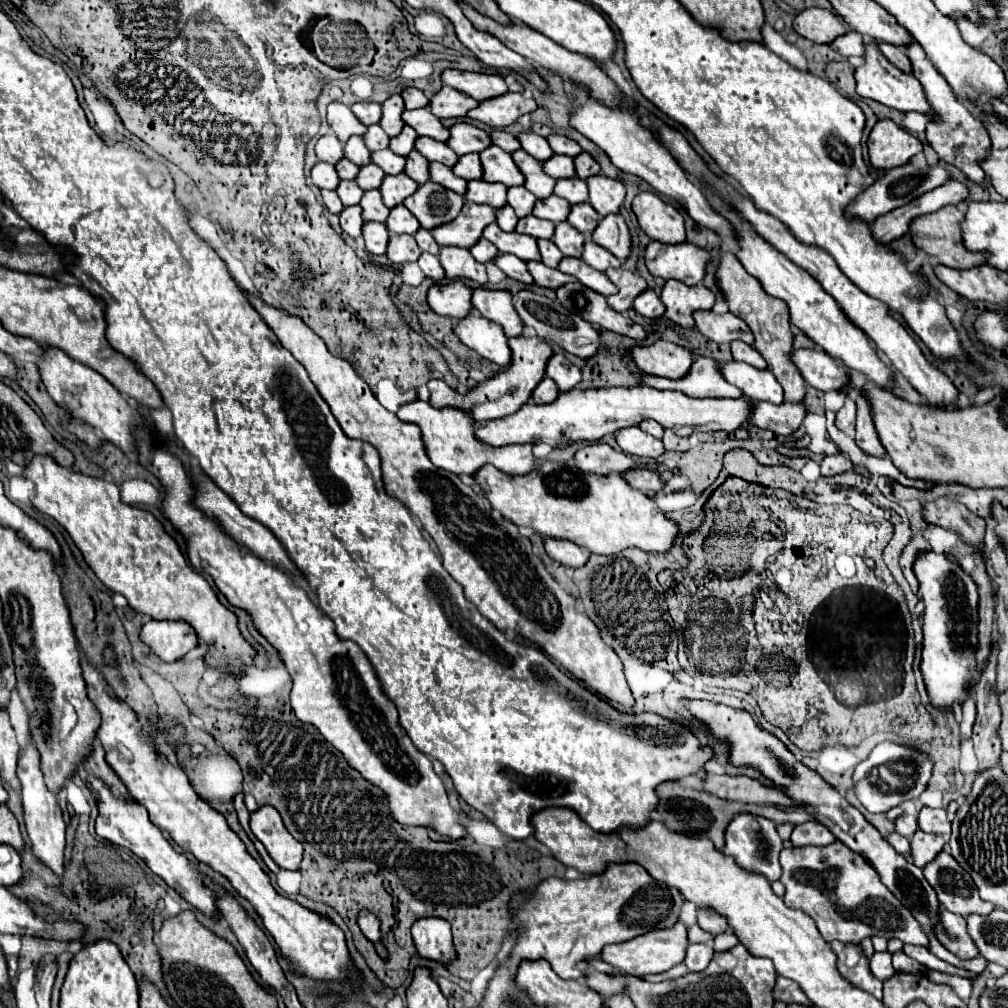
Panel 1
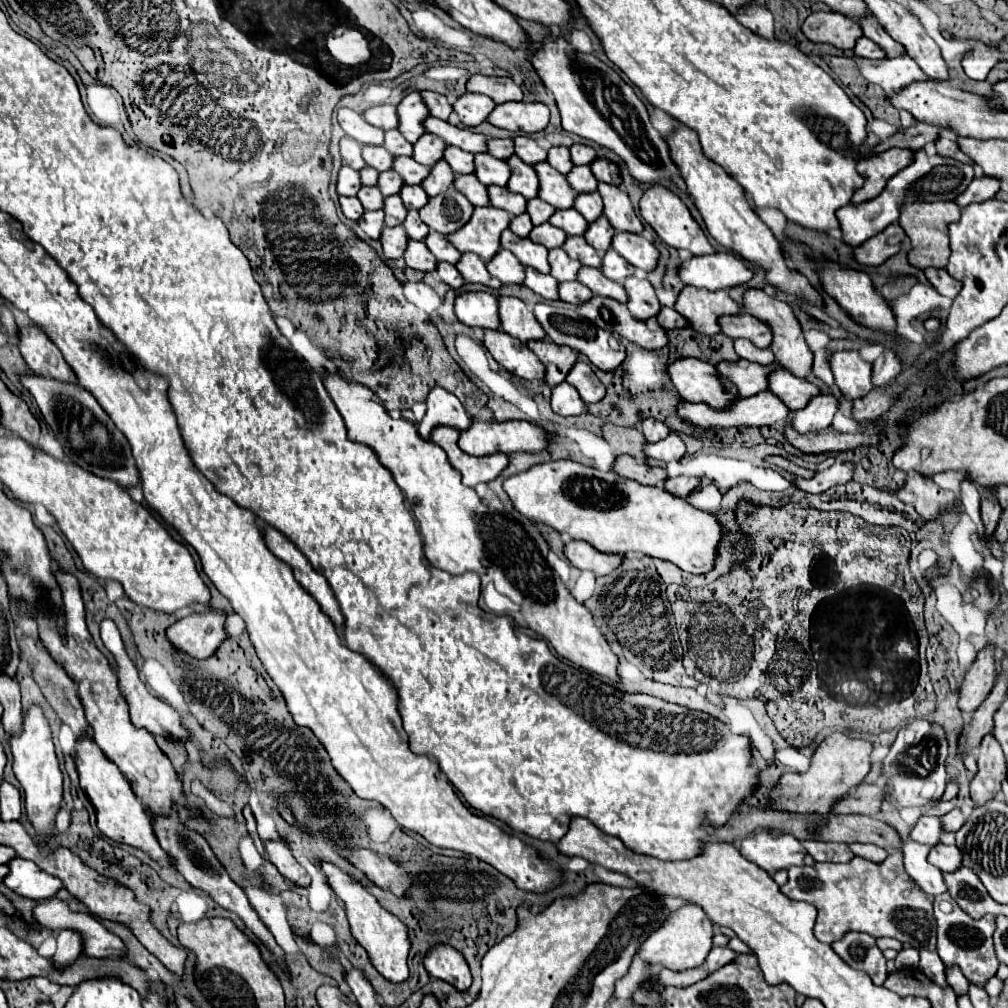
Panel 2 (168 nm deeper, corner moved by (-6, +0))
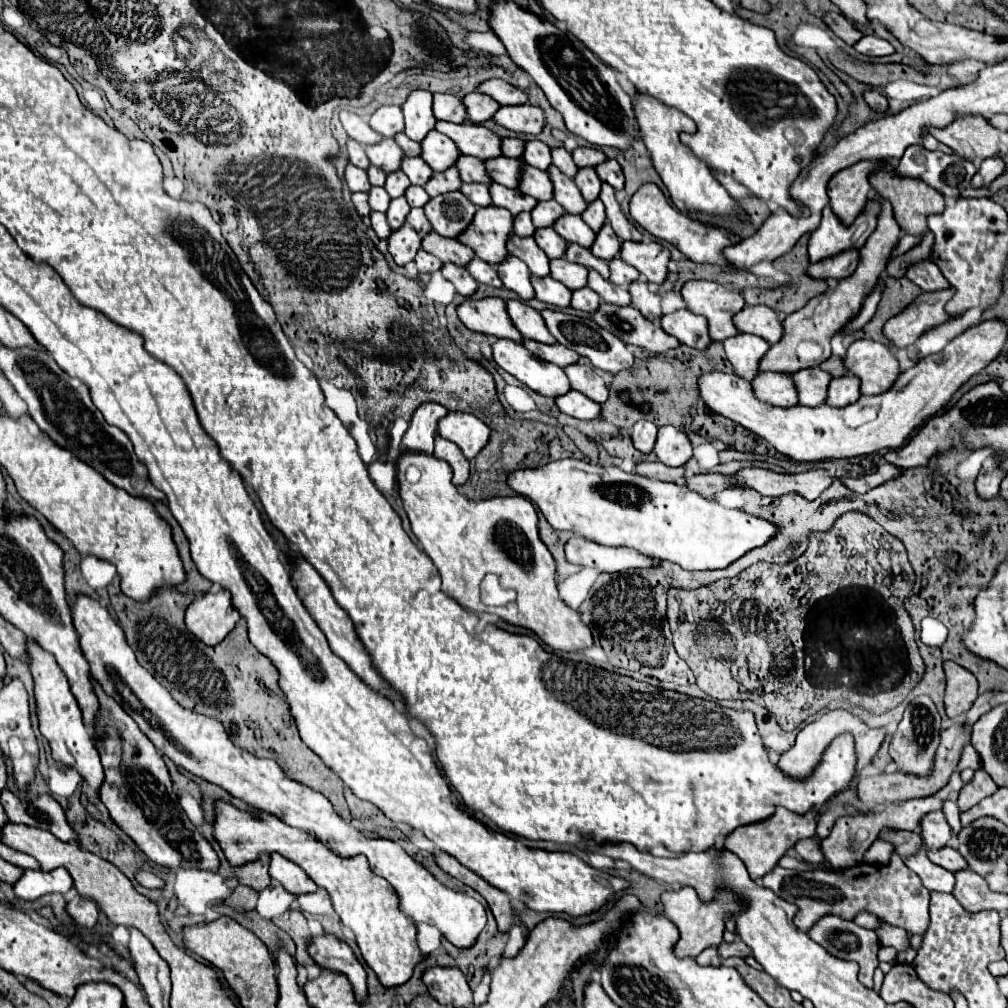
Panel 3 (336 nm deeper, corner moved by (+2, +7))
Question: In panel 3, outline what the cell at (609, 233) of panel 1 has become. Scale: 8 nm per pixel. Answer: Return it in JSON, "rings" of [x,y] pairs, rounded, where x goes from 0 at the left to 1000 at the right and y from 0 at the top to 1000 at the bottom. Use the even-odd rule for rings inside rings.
{"rings":[[[616,240],[614,254],[642,274],[644,280],[656,282],[662,274],[664,248],[654,240]]]}

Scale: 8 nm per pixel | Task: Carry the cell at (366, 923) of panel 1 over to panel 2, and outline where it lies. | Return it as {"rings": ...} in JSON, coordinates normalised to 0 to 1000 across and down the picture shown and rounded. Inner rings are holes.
{"rings":[[[316,854],[316,858],[318,858],[320,868],[324,870],[324,876],[328,878],[328,882],[332,884],[336,894],[340,894],[340,898],[342,898],[342,906],[344,906],[344,912],[348,918],[348,928],[366,945],[370,959],[388,975],[404,973],[404,969],[406,969],[406,959],[404,959],[406,922],[404,922],[404,918],[400,918],[400,914],[396,914],[390,906],[380,902],[378,896],[346,866],[342,866],[340,862],[336,862],[334,858],[330,858],[326,854]]]}

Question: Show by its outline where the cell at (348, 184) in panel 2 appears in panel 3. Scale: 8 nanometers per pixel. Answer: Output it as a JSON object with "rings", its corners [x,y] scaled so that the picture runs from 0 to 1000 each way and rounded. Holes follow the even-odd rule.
{"rings":[[[344,163],[344,167],[342,167],[342,183],[346,185],[348,190],[364,190],[368,185],[362,169],[358,169],[350,163]]]}

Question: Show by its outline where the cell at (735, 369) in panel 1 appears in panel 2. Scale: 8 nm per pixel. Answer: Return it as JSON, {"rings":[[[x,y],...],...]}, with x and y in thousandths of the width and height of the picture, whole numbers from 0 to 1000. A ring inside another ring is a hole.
{"rings":[[[771,366],[763,372],[763,388],[773,392],[775,398],[787,408],[797,406],[809,392],[814,390],[811,382],[801,376],[793,376],[779,366]]]}

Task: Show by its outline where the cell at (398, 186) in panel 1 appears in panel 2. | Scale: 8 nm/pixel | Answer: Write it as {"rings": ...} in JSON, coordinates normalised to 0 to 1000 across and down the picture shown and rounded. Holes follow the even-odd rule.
{"rings":[[[402,184],[398,188],[398,197],[404,207],[418,207],[426,199],[426,195],[418,184]]]}

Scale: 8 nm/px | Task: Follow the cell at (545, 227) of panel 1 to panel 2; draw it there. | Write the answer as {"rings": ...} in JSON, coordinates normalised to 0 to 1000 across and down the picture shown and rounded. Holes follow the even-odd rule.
{"rings":[[[539,221],[539,223],[529,225],[529,229],[527,229],[525,235],[527,235],[527,239],[531,239],[531,241],[543,245],[543,247],[559,245],[559,241],[561,241],[561,237],[563,237],[563,233],[557,231],[557,227],[549,225],[549,223],[545,223],[545,221]]]}

